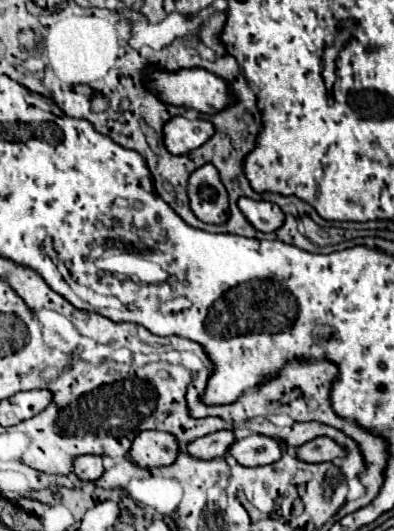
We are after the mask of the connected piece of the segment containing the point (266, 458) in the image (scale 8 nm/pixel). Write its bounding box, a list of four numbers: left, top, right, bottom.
[228,434,280,466]

